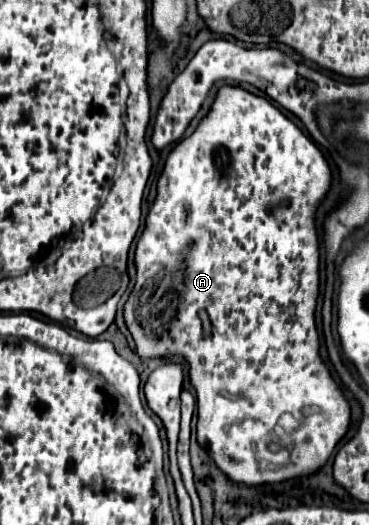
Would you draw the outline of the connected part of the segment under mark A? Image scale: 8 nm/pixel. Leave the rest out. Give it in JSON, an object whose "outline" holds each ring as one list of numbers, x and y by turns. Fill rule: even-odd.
{"outline":[[223,85,215,95,215,101,211,103,209,113,201,119,197,129,189,137,181,139,175,145,175,149,169,153,165,167,163,167,163,173,157,181,157,197,155,197,155,201,149,209,149,215,145,219,145,229,137,241,137,249,135,249,137,279,135,279,133,291,129,293,129,299,123,307,123,317,125,317,127,329,135,341,135,353,141,359,153,359,153,357,169,359,169,357,179,355,187,361,189,381,197,393,197,411,199,411,197,441,209,453,213,463,233,483,243,483,243,485,255,487,255,485,269,485,269,483,279,483,279,481,287,481,293,477,317,473,327,463,335,445,343,439,343,435,349,429,351,407,349,407,345,393,335,383,333,375,329,373,329,369,325,367,325,363,319,355,321,345,319,345,319,333,317,333,317,325,315,325,315,307,317,307,317,297,319,297,319,231,317,231,315,215,317,215,317,209,323,203,325,195,329,193,329,189,331,189,331,169,329,169,323,153,291,119,287,119,265,97,253,95,241,87],[283,413,289,413,299,421,299,427,295,431,287,433,277,423,277,419],[259,461,265,461,267,465,273,465,277,469,273,469,273,471,261,469]]}

